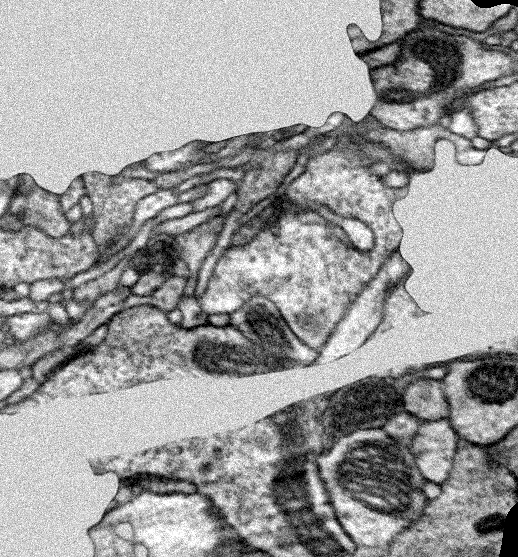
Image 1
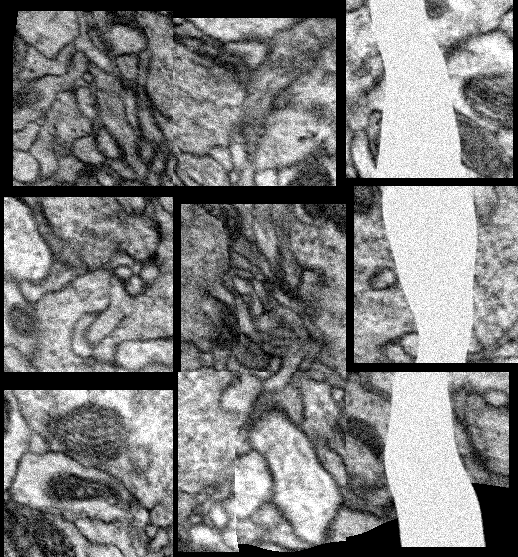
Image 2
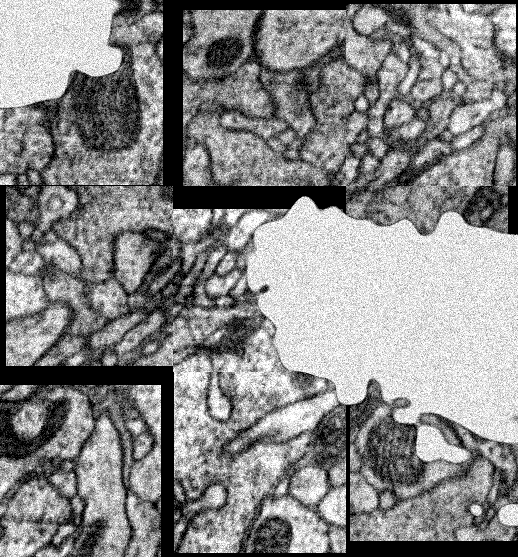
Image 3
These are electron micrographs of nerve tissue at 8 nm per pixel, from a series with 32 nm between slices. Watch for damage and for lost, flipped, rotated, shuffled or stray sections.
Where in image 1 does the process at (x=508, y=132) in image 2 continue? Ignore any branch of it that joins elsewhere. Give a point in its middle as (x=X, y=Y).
(x=401, y=427)

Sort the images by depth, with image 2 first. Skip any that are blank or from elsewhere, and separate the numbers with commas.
2, 3, 1

